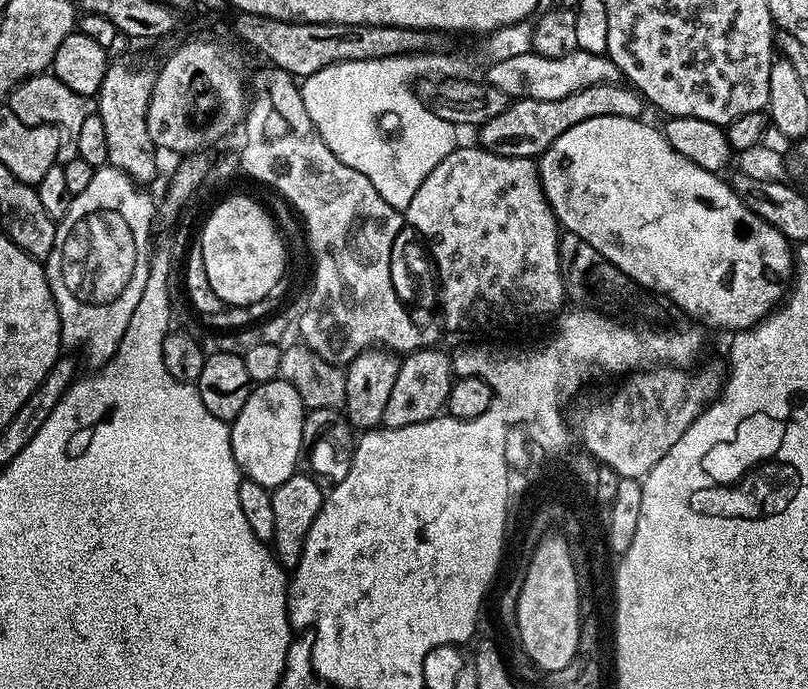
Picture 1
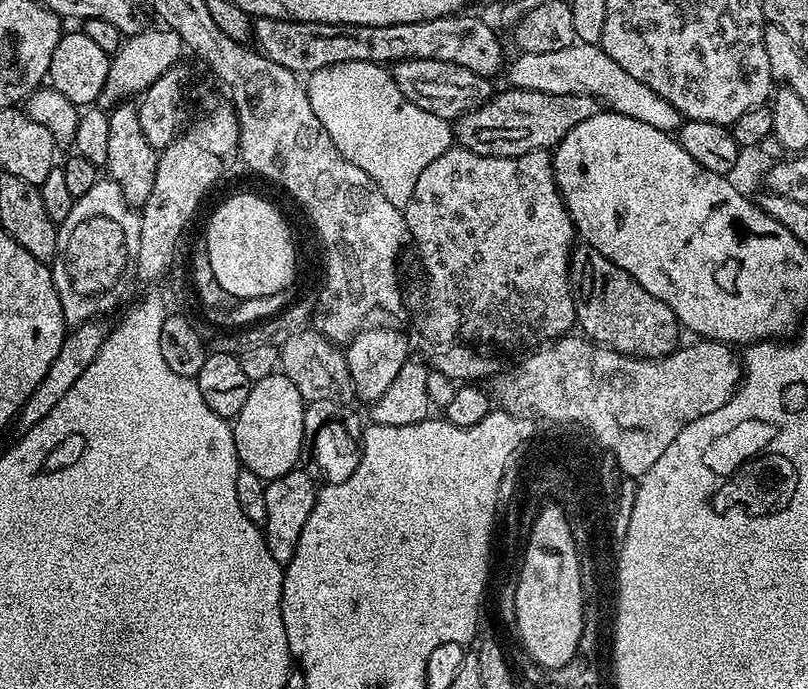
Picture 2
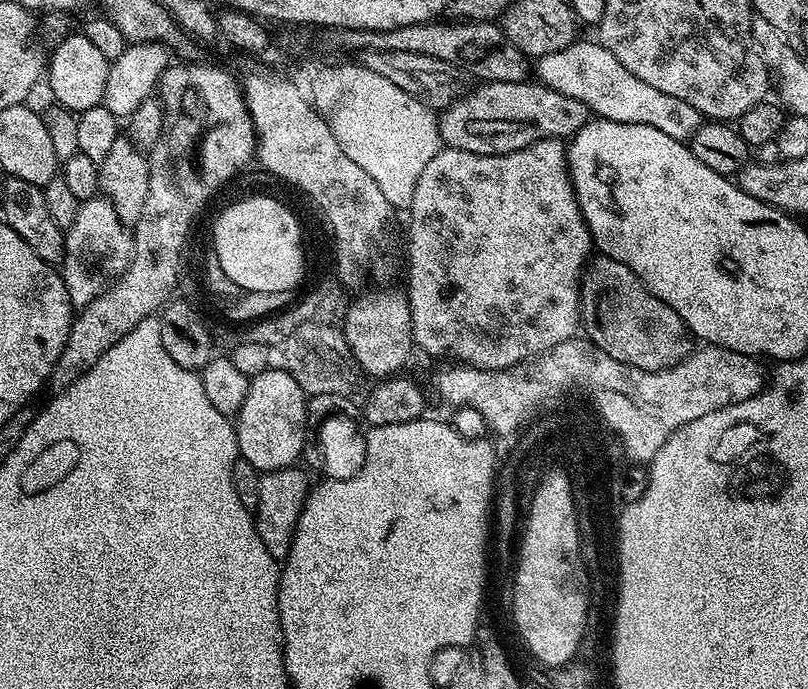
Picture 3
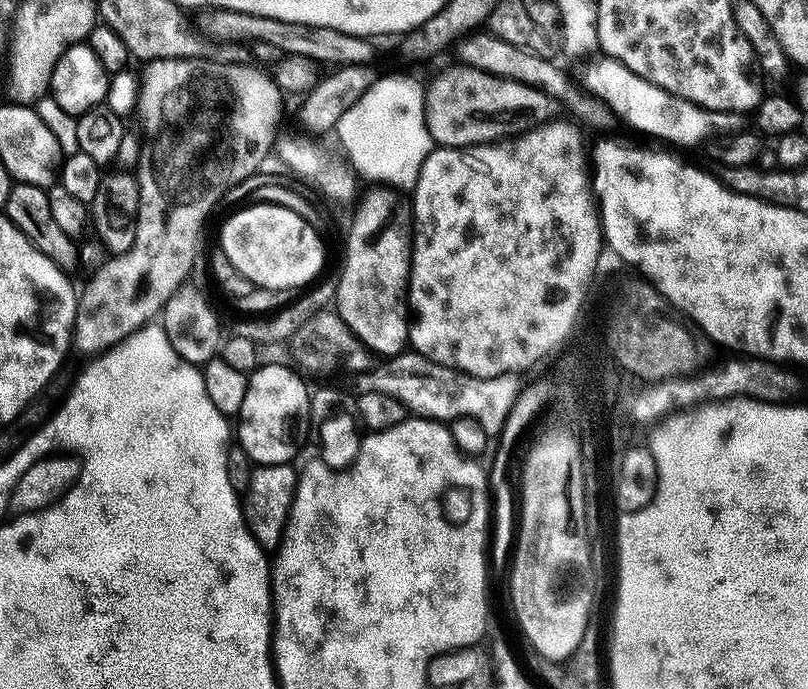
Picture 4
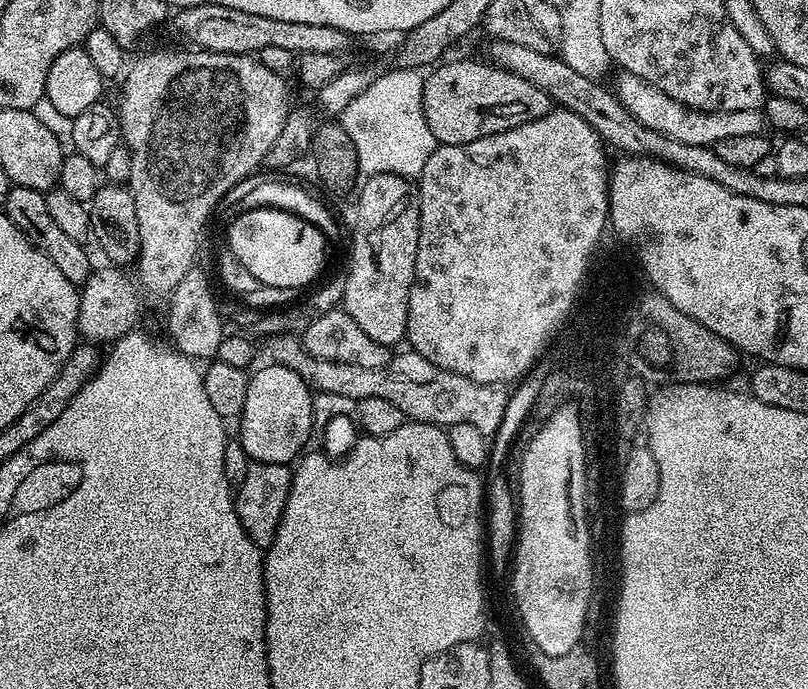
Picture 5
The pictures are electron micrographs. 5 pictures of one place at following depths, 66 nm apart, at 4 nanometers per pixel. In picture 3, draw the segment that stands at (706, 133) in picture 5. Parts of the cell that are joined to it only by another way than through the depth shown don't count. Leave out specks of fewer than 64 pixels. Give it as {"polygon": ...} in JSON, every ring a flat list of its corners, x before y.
{"polygon":[[582,40,566,46,566,50,539,57,534,64,535,79,550,90,558,90,558,94,578,98,593,117,601,120,654,126,654,130,662,130,662,134,682,141,687,141,700,129,702,117,694,106,682,102,682,98,662,94,662,90,642,82,642,78,634,78,634,74,630,74,630,70,626,70,603,44]]}

